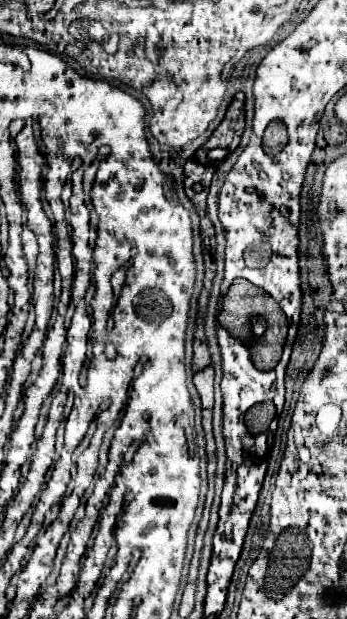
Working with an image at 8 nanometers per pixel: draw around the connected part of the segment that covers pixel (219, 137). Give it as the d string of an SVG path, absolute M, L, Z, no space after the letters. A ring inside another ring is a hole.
M237 93L235 99L231 101L231 105L227 107L227 113L225 113L225 119L221 121L221 125L213 131L209 141L197 151L195 159L199 163L203 161L203 153L207 155L213 149L229 149L229 151L237 149L241 135L243 135L243 129L245 129L245 109L243 109L243 105L245 105L245 95Z

